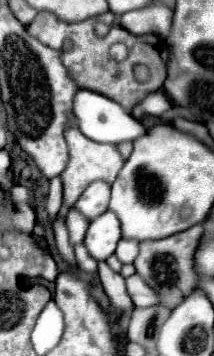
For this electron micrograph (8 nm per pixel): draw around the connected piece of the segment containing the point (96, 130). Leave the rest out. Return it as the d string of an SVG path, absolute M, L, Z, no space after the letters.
M88 89L76 93L74 115L80 121L80 131L99 143L119 144L122 138L129 141L146 133L144 125L126 113L122 105Z

